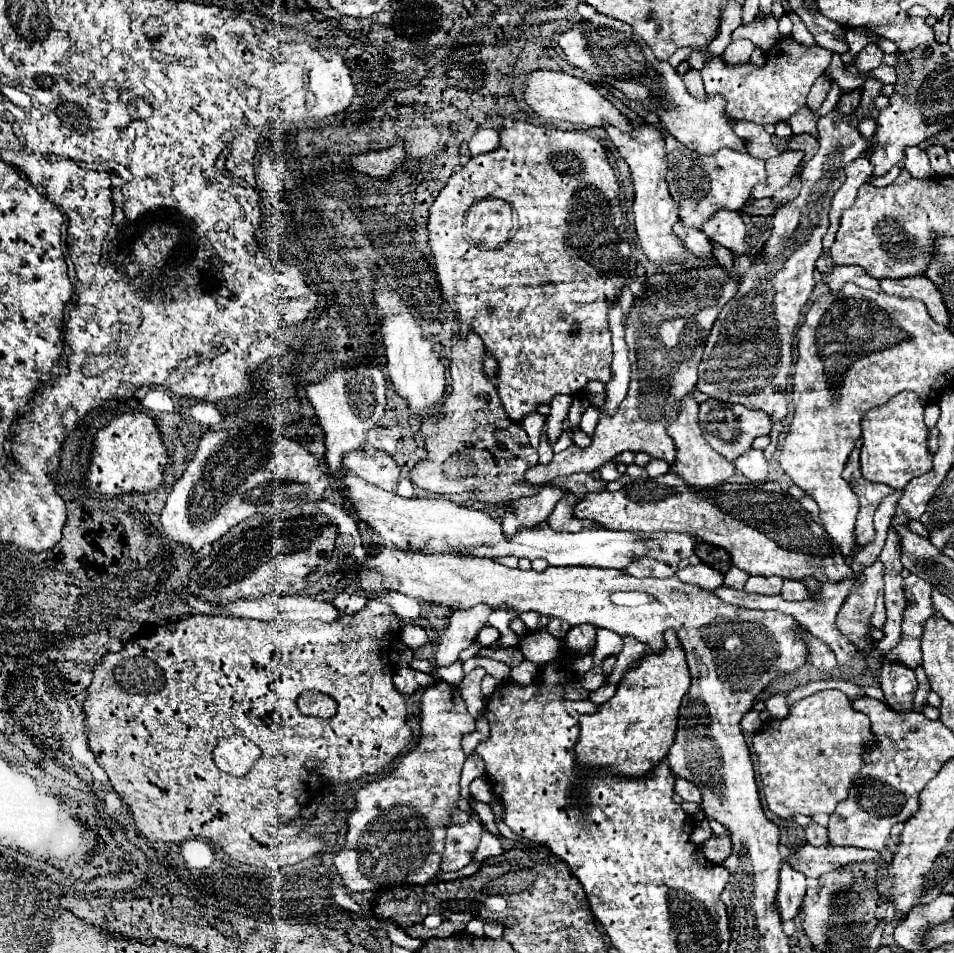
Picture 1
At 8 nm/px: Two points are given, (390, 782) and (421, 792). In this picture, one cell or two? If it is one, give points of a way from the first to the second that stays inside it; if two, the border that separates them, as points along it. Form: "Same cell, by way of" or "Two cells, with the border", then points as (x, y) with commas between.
Same cell, by way of (395, 793)

